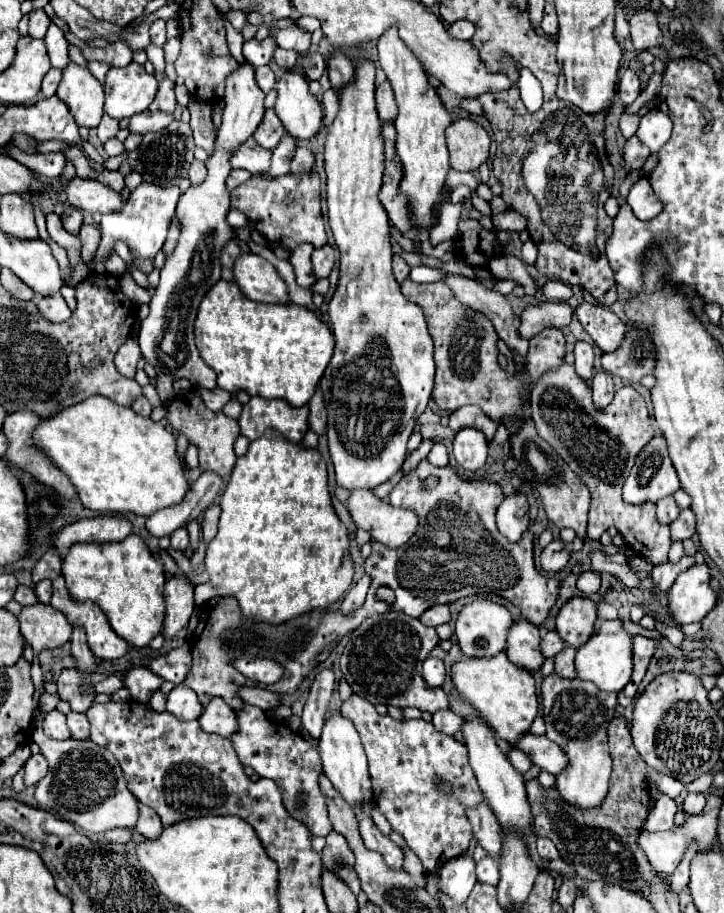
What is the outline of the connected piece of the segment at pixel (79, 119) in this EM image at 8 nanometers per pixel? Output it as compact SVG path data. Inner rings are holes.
M70 63L62 71L62 81L56 95L60 95L60 99L68 105L78 127L92 129L100 123L104 113L104 89L96 77L92 77L88 67Z

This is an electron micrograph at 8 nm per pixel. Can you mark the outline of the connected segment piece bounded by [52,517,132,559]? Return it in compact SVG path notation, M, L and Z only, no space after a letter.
M90 517L80 519L62 527L52 535L52 545L58 551L60 559L76 543L118 543L132 533L132 525L126 519L116 517Z

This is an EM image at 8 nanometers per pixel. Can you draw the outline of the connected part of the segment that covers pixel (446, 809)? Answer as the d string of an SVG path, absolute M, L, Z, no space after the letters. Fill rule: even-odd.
M352 695L342 703L342 715L356 725L362 737L368 755L374 801L380 813L418 855L424 873L438 879L440 867L448 859L466 853L472 839L472 825L468 823L466 807L484 799L468 763L466 745L436 731L434 725L424 719L396 721L390 715L378 715L374 705L358 695ZM438 779L452 785L450 795L444 795L434 787Z

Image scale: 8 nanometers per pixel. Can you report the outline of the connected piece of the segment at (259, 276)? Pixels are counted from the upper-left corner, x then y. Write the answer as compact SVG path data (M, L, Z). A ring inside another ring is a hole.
M242 253L236 259L234 281L240 285L242 293L254 301L284 305L292 303L288 287L276 267L254 253Z

